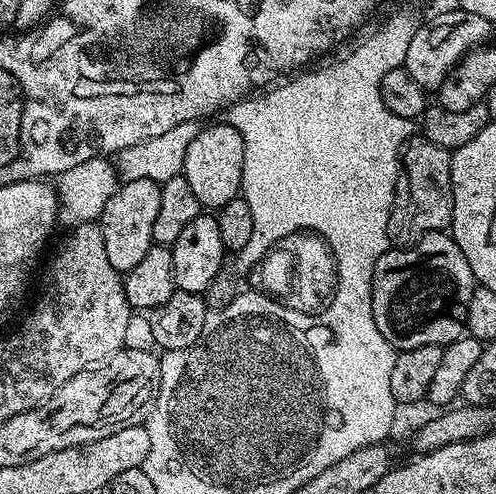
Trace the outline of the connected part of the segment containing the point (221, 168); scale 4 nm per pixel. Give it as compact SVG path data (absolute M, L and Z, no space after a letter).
M226 123L208 124L189 144L185 153L182 177L193 187L200 206L207 211L218 211L229 199L240 196L243 187L243 140L233 126Z

